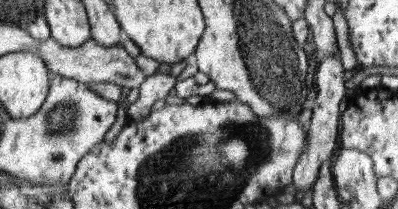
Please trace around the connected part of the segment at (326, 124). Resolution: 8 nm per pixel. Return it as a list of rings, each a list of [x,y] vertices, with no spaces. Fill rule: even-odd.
[[[340,53],[337,55],[330,55],[321,59],[320,66],[316,73],[316,99],[314,100],[313,113],[311,117],[311,124],[308,126],[307,136],[308,145],[305,146],[305,151],[301,155],[294,172],[294,186],[297,190],[308,190],[317,181],[319,175],[319,168],[322,163],[326,162],[332,155],[338,144],[338,132],[340,129],[340,102],[344,98],[345,93],[345,72],[342,65]]]

